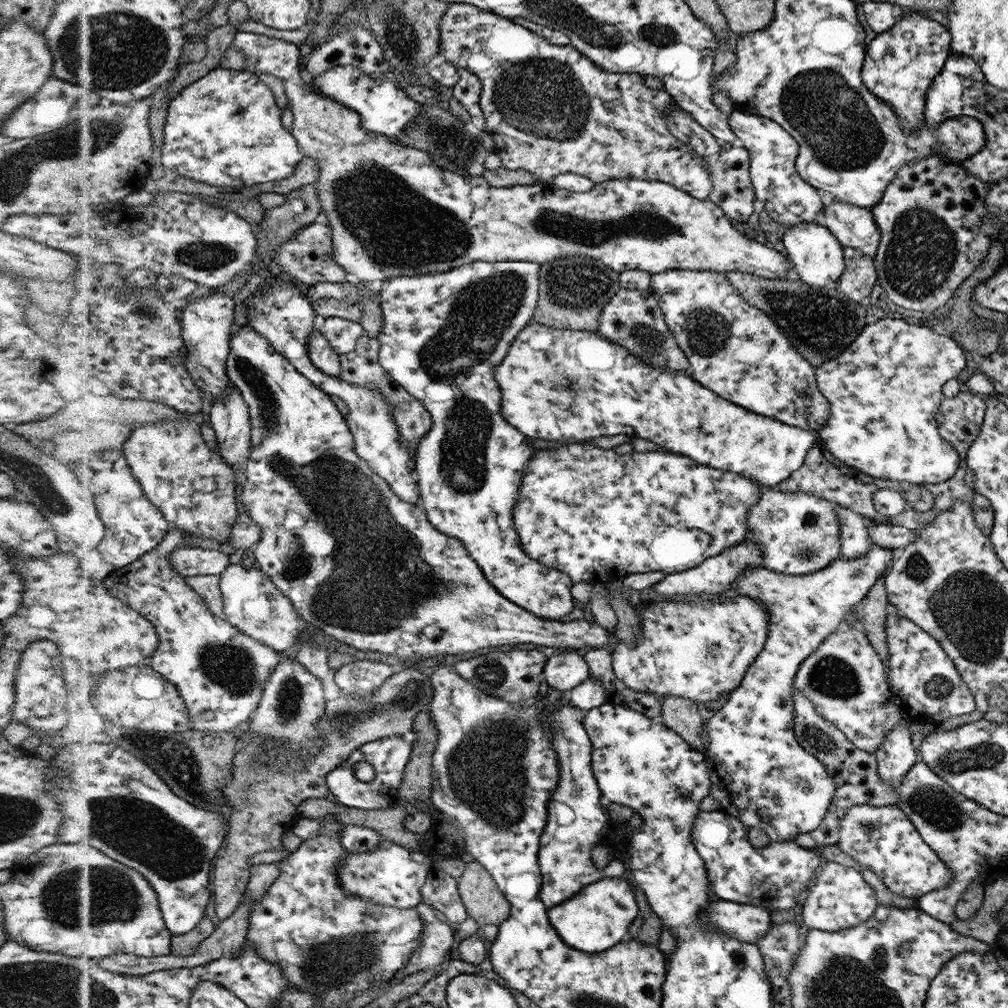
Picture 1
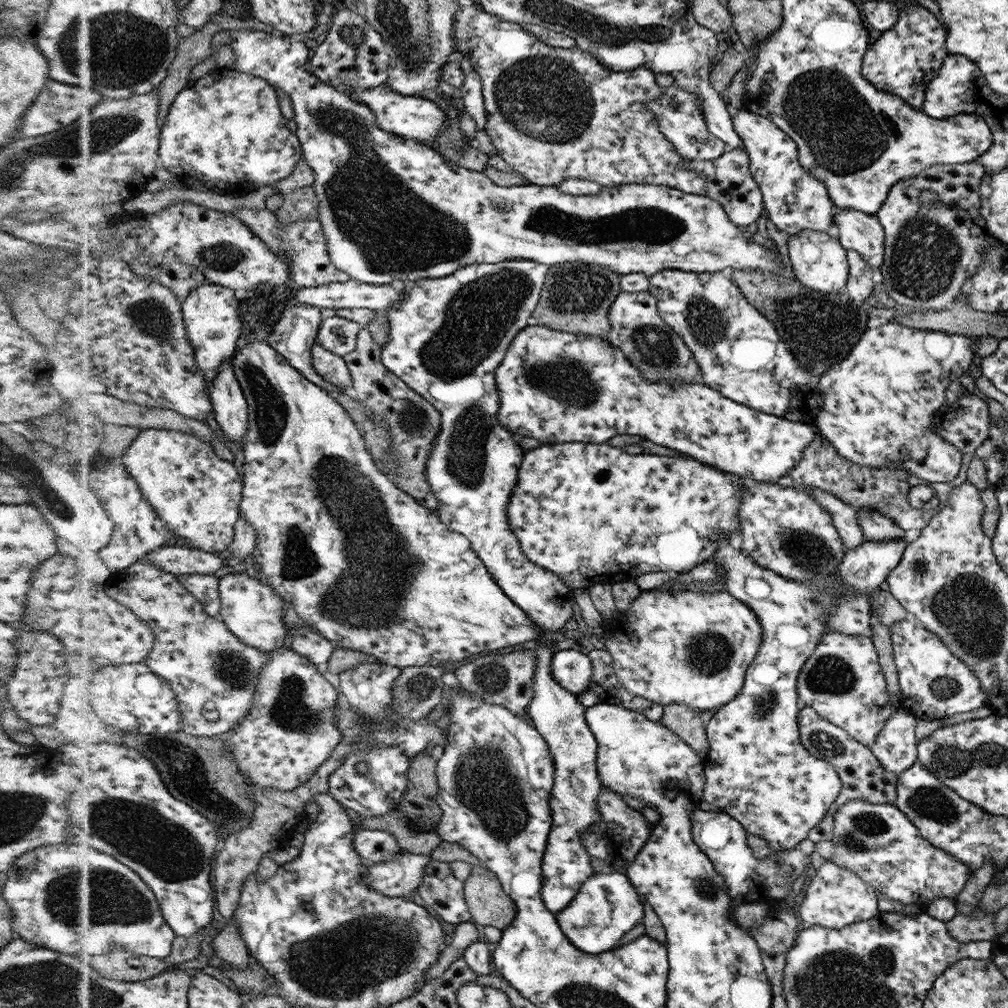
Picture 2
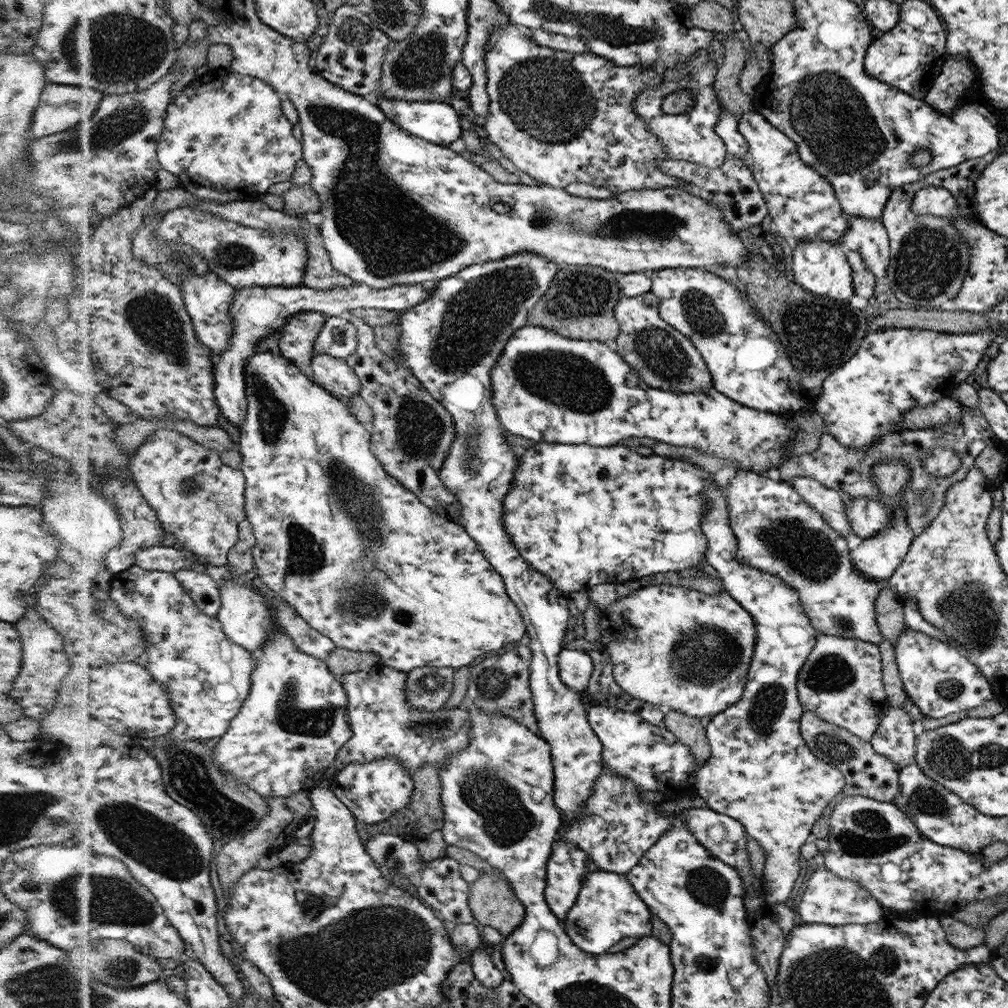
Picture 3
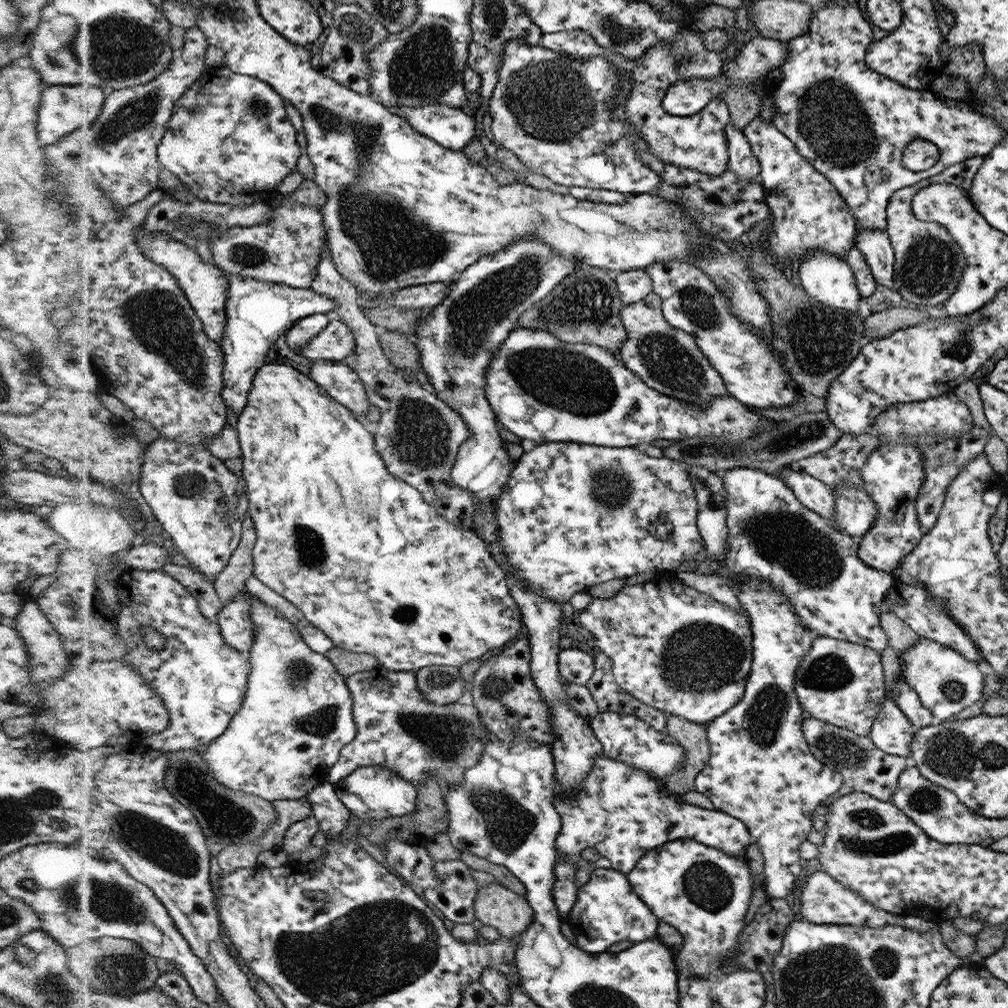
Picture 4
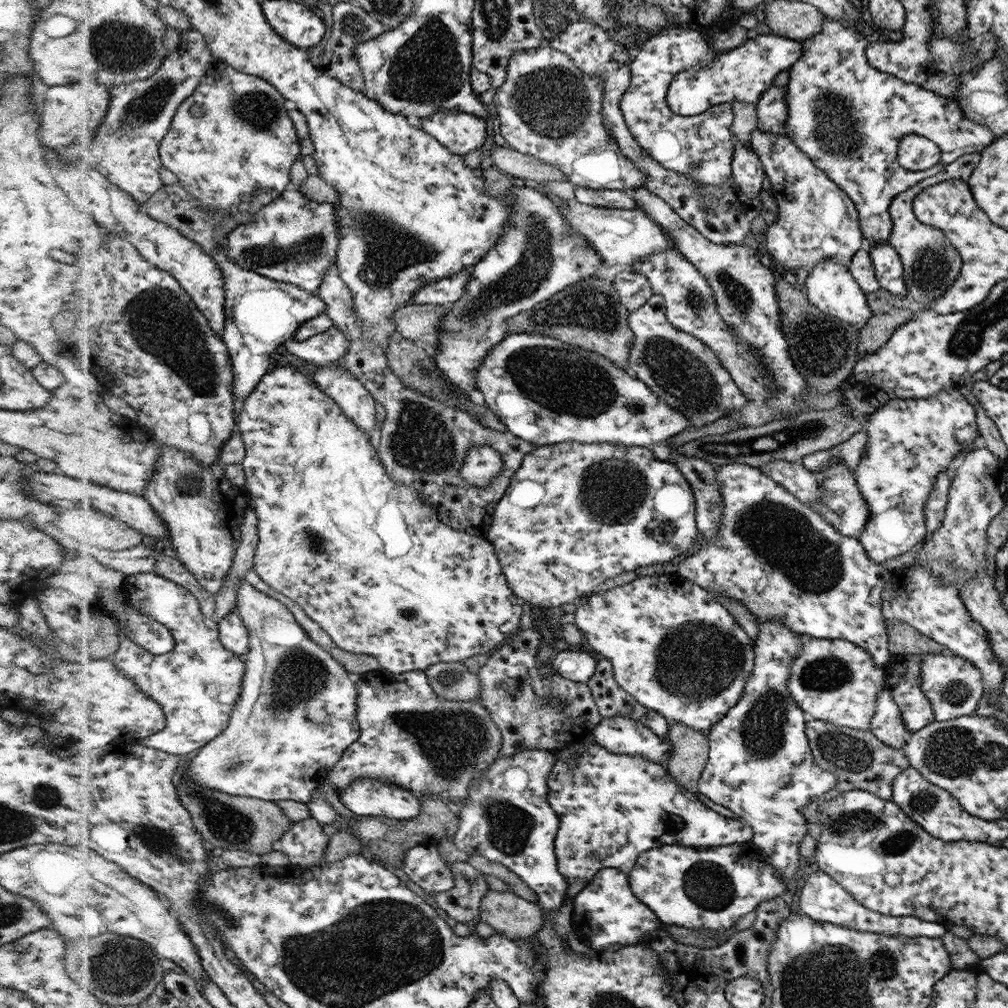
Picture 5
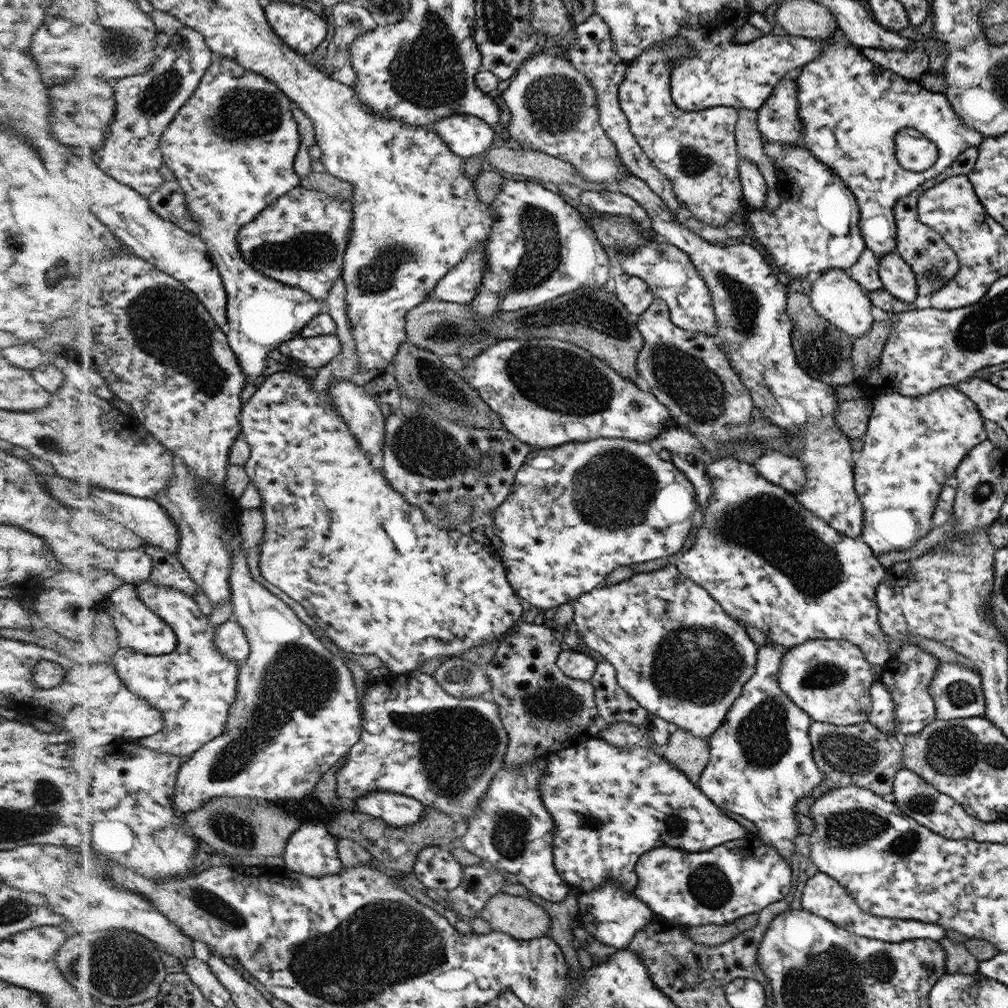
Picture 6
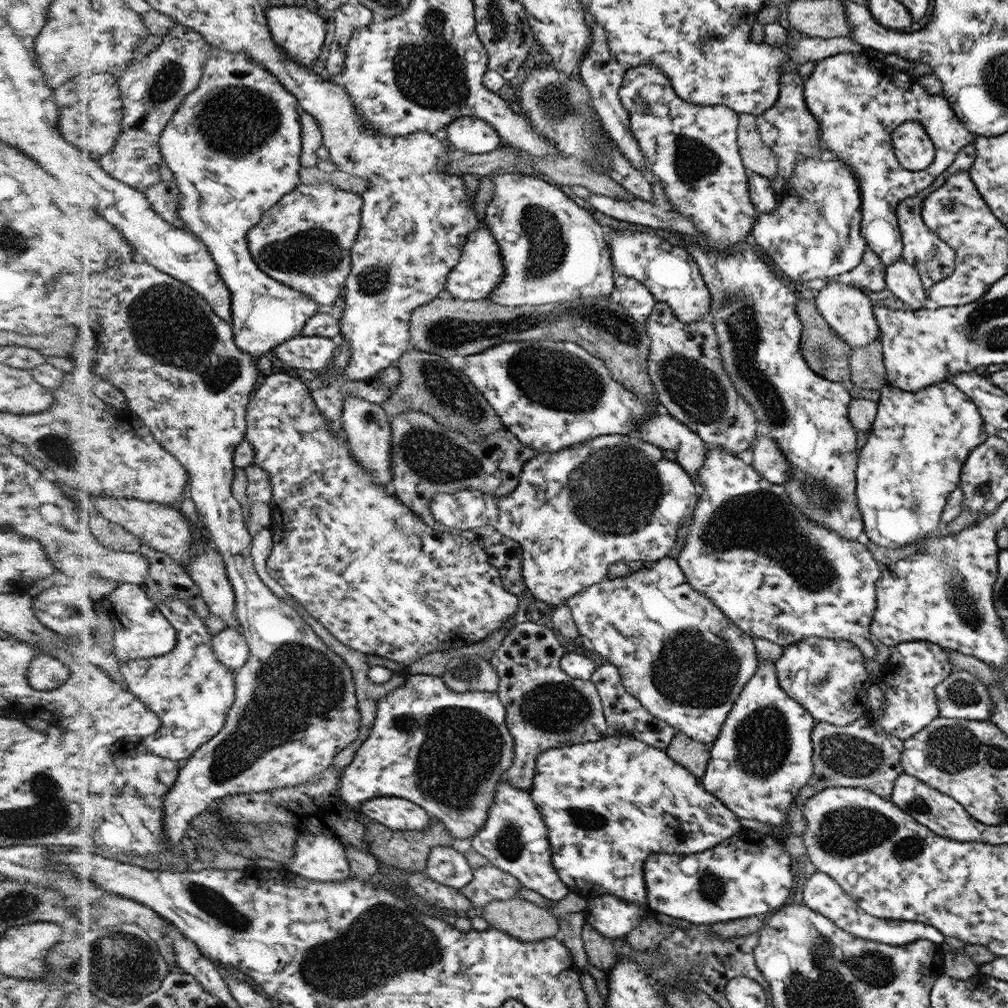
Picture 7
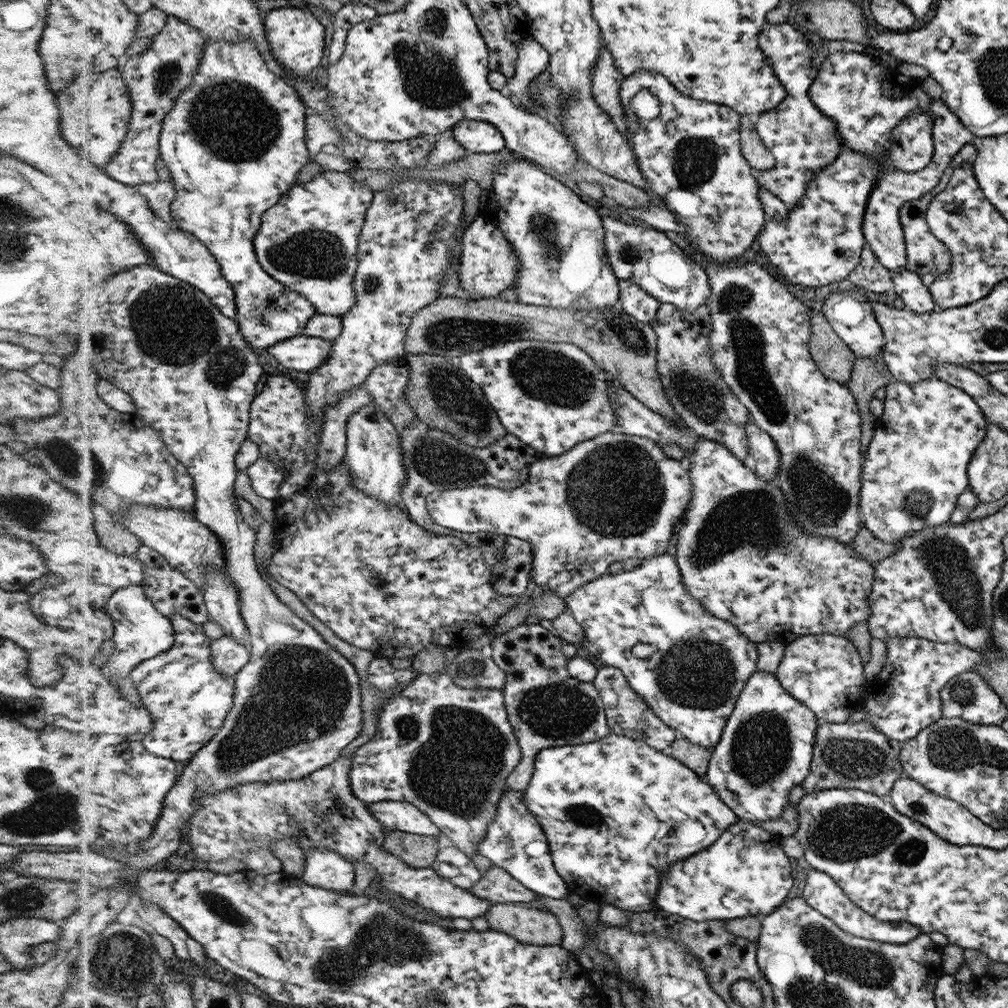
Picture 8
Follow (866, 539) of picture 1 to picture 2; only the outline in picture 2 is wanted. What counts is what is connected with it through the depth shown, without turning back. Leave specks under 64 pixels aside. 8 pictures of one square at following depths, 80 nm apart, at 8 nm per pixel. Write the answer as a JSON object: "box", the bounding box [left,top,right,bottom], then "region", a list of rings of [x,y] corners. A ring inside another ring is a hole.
{"box":[800,486,866,550],"region":[[[800,486],[800,488],[816,498],[824,506],[824,510],[828,510],[832,514],[835,526],[842,536],[843,545],[846,547],[846,550],[859,548],[866,541],[860,526],[857,508],[842,502],[839,498],[825,490],[809,488],[809,486]]]}

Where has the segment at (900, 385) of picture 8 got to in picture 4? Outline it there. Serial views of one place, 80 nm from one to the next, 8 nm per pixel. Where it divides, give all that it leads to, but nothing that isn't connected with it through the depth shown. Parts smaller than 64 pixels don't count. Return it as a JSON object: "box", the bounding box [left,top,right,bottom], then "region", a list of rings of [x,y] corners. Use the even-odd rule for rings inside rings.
{"box":[858,392,972,574],"region":[[[954,392],[920,402],[900,402],[876,415],[870,433],[884,437],[885,442],[870,453],[861,472],[862,488],[879,508],[875,524],[859,543],[858,555],[864,563],[876,570],[892,574],[923,537],[924,530],[919,524],[918,510],[915,509],[920,485],[925,477],[923,447],[913,440],[920,435],[932,435],[942,440],[944,436],[967,433],[972,427],[970,407]]]}

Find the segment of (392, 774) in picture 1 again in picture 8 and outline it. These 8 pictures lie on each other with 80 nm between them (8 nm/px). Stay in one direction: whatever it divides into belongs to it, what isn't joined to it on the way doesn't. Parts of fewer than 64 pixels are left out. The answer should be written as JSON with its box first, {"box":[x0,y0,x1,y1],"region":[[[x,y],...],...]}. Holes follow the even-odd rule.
{"box":[371,801,440,836],"region":[[[384,801],[371,804],[371,814],[389,830],[401,830],[412,834],[440,836],[439,827],[424,811],[408,802]]]}

